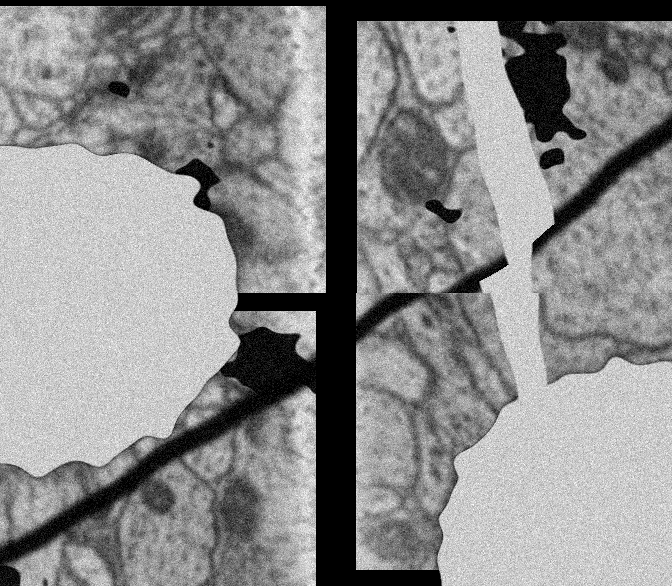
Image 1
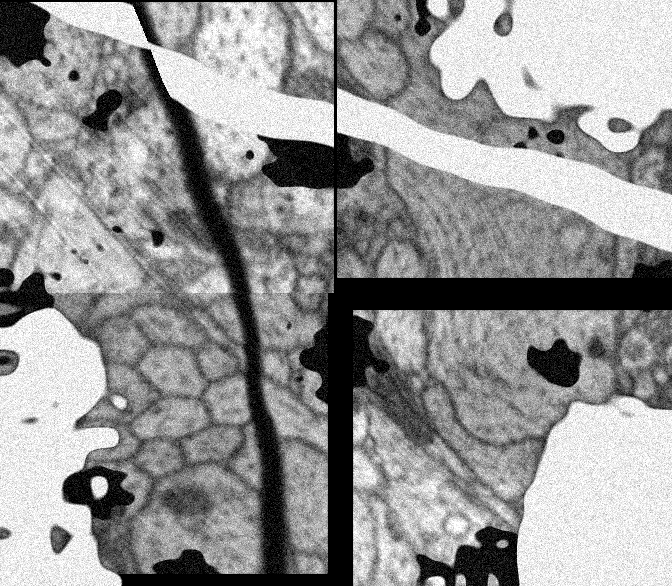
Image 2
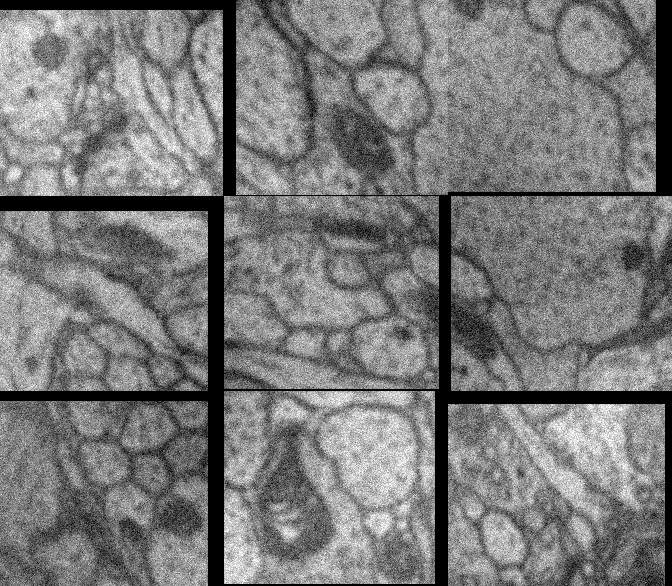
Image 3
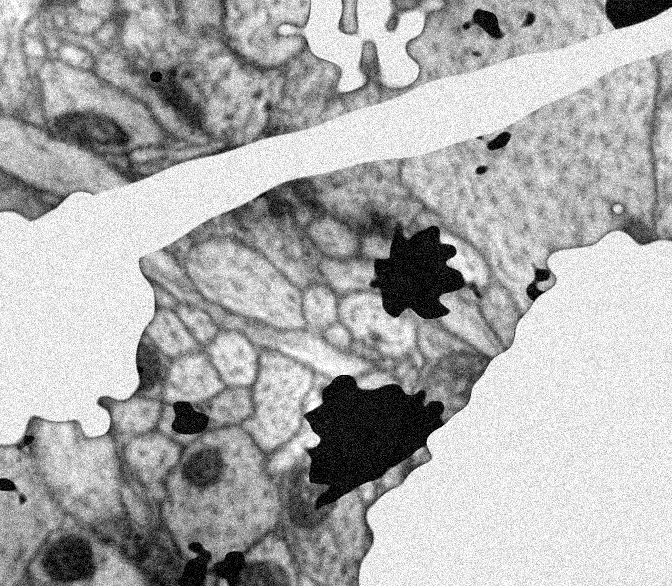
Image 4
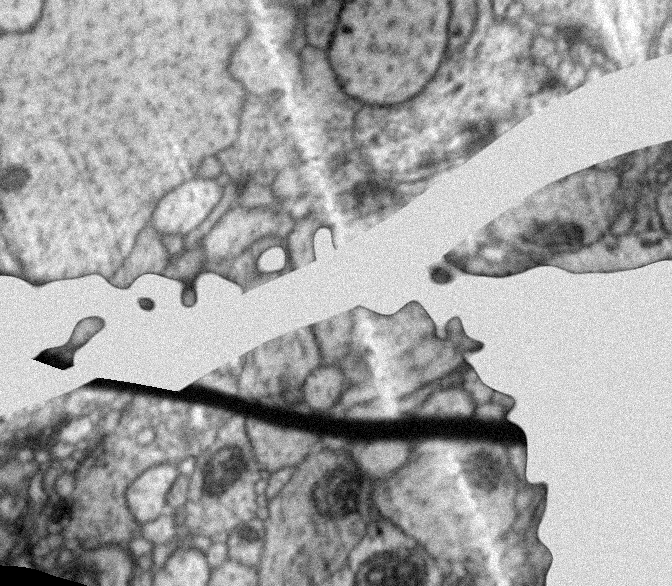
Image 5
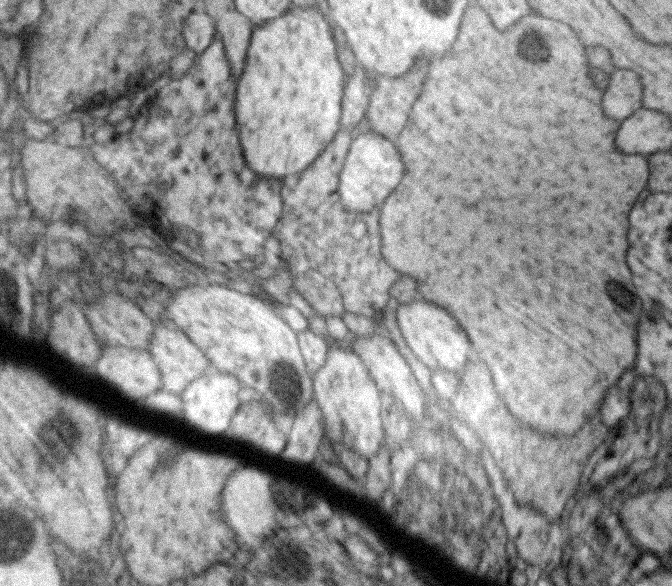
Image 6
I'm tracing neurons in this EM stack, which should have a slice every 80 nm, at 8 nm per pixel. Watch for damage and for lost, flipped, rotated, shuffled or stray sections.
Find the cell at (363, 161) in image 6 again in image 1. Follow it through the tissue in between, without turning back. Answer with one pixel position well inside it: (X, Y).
(466, 123)

